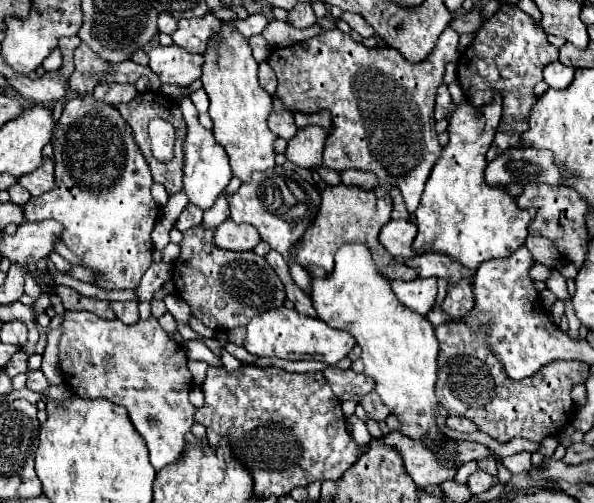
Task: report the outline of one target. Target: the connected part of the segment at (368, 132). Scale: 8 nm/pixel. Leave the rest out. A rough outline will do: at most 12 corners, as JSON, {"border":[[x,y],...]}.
{"border":[[339,29],[267,63],[289,111],[333,115],[323,165],[415,213],[459,35],[409,63]]}

